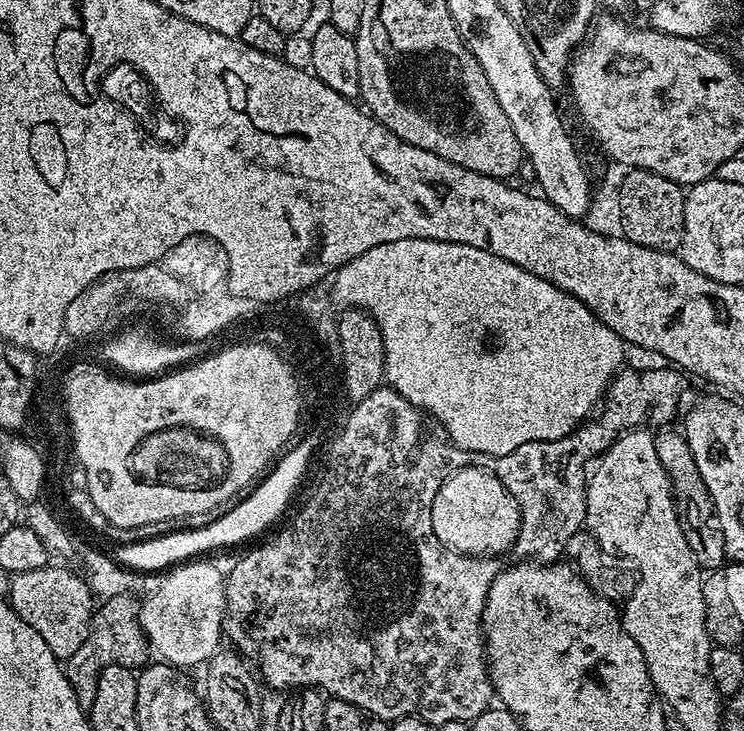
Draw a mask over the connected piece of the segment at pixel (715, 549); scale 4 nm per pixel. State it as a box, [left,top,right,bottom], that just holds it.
[654,430,726,569]

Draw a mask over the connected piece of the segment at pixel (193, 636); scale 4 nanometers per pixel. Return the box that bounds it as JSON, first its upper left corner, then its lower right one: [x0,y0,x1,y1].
[140,558,226,670]

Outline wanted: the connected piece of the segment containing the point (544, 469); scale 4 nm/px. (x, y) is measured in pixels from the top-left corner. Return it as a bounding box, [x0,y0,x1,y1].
[491,367,685,546]

